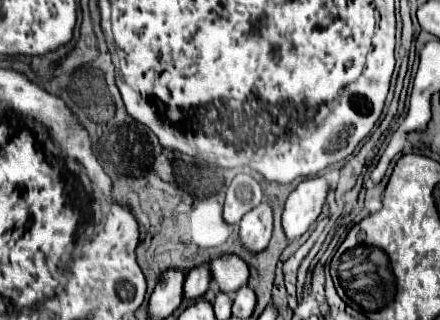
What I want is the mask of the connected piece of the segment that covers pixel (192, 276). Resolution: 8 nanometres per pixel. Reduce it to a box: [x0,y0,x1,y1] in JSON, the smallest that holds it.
[184,263,210,299]

